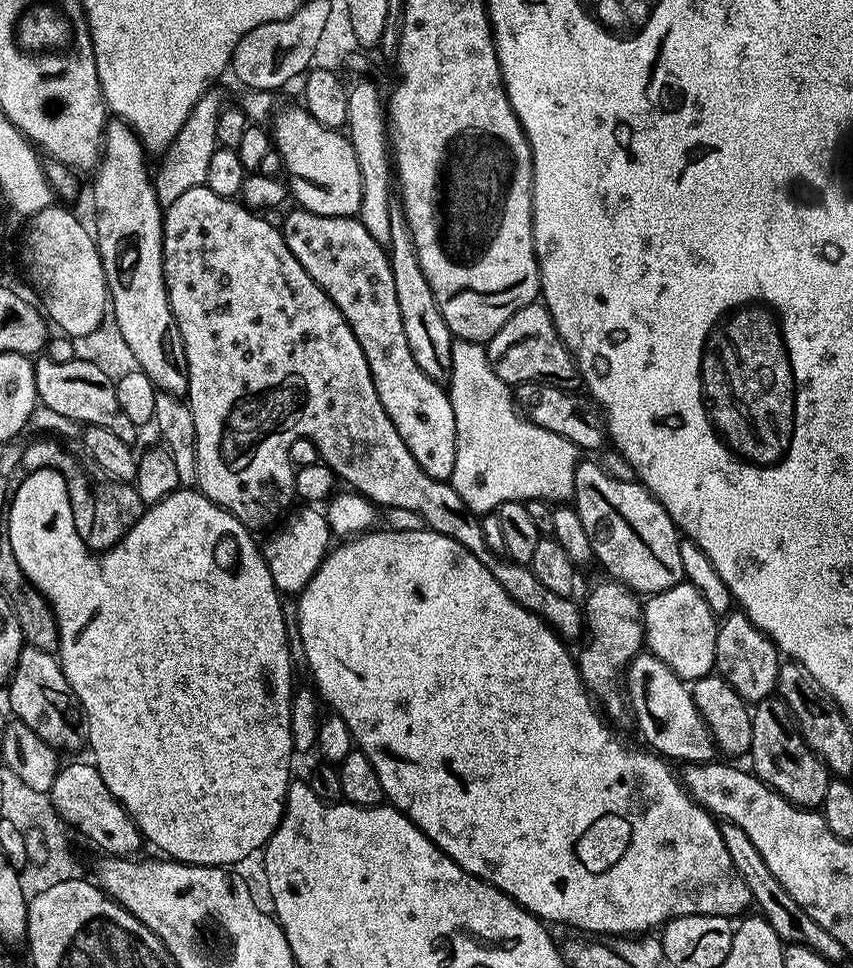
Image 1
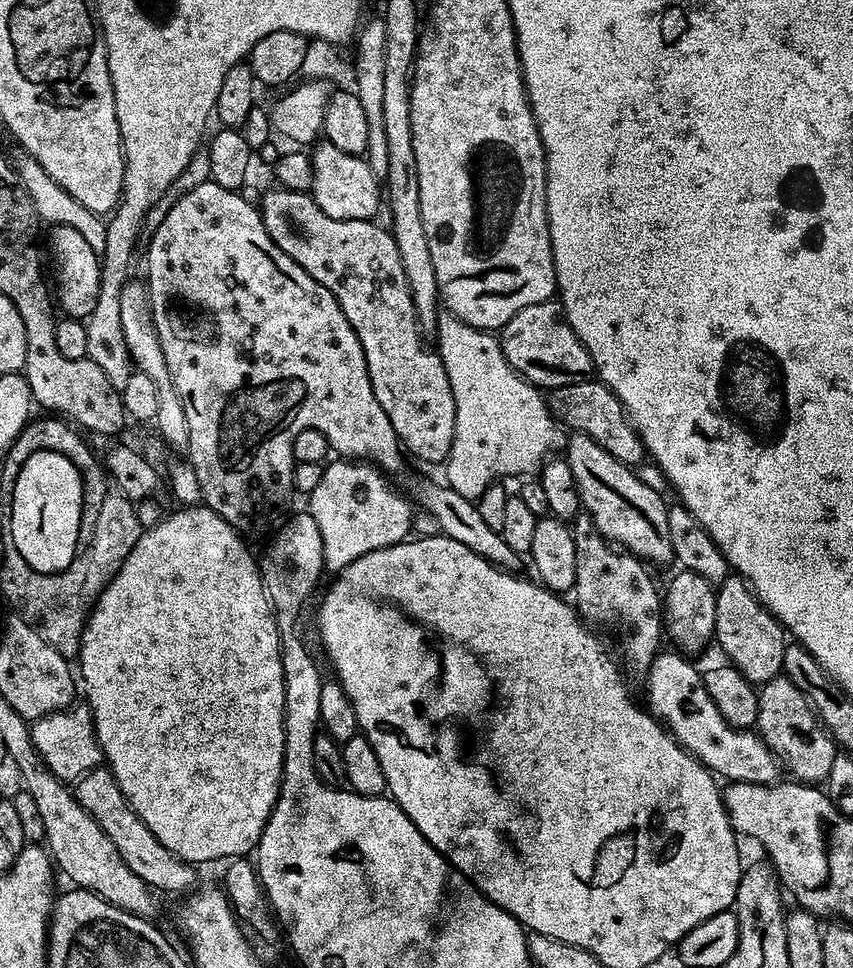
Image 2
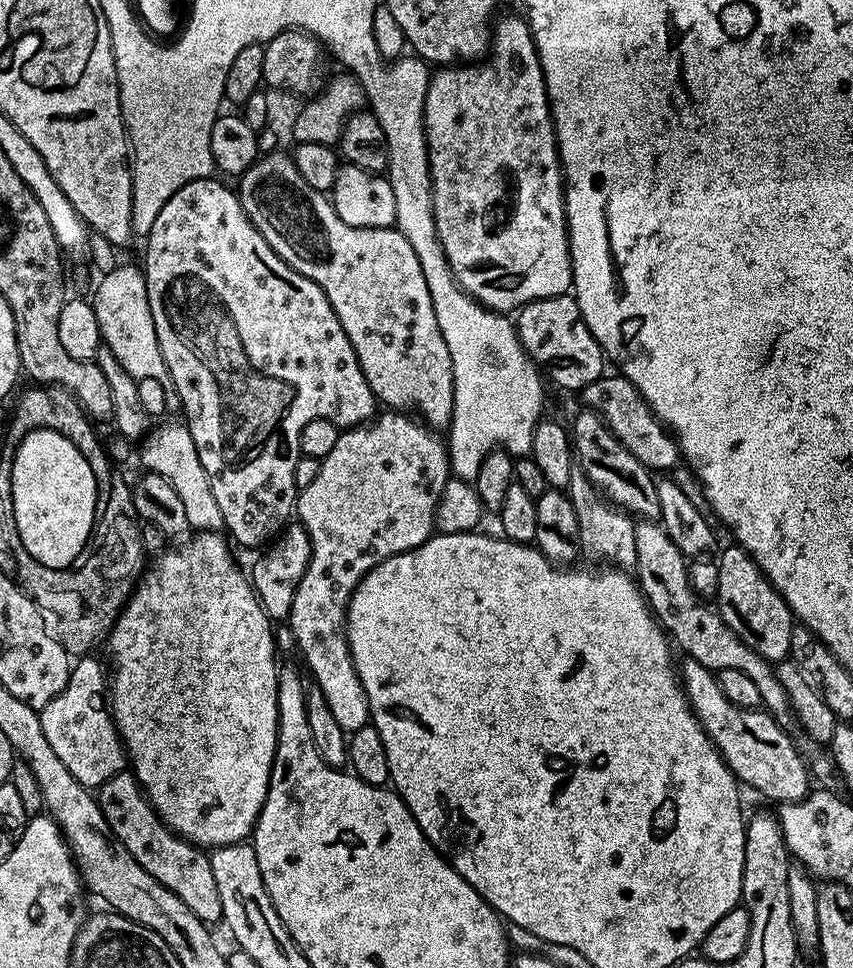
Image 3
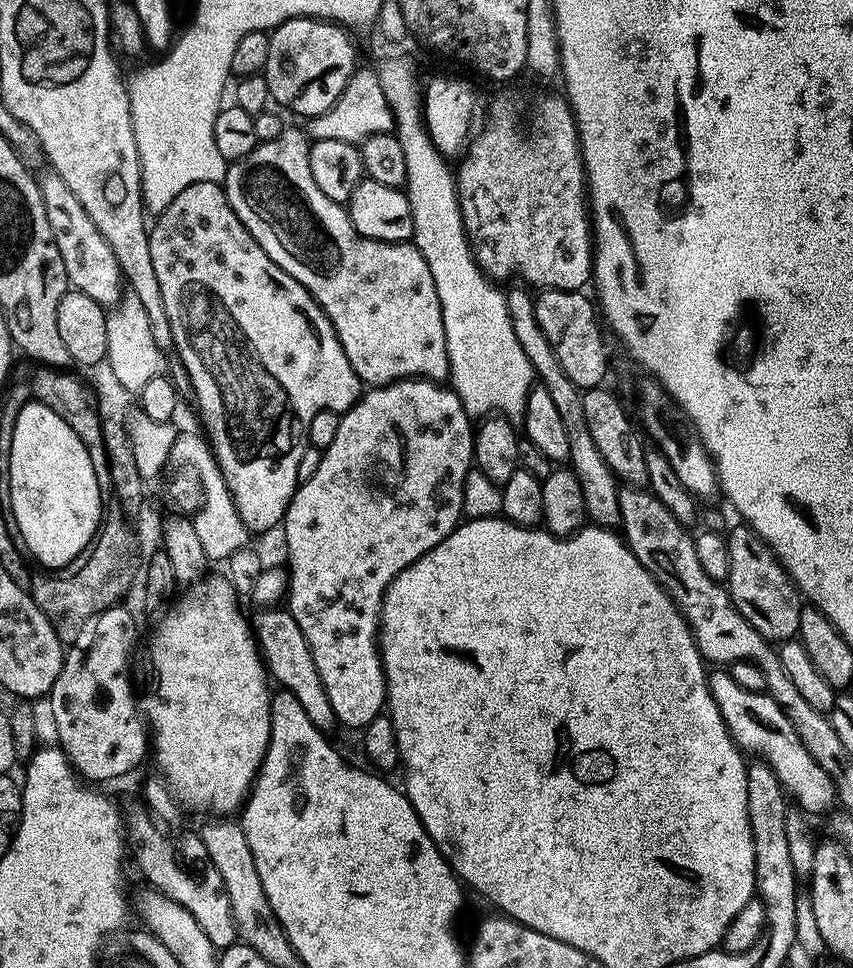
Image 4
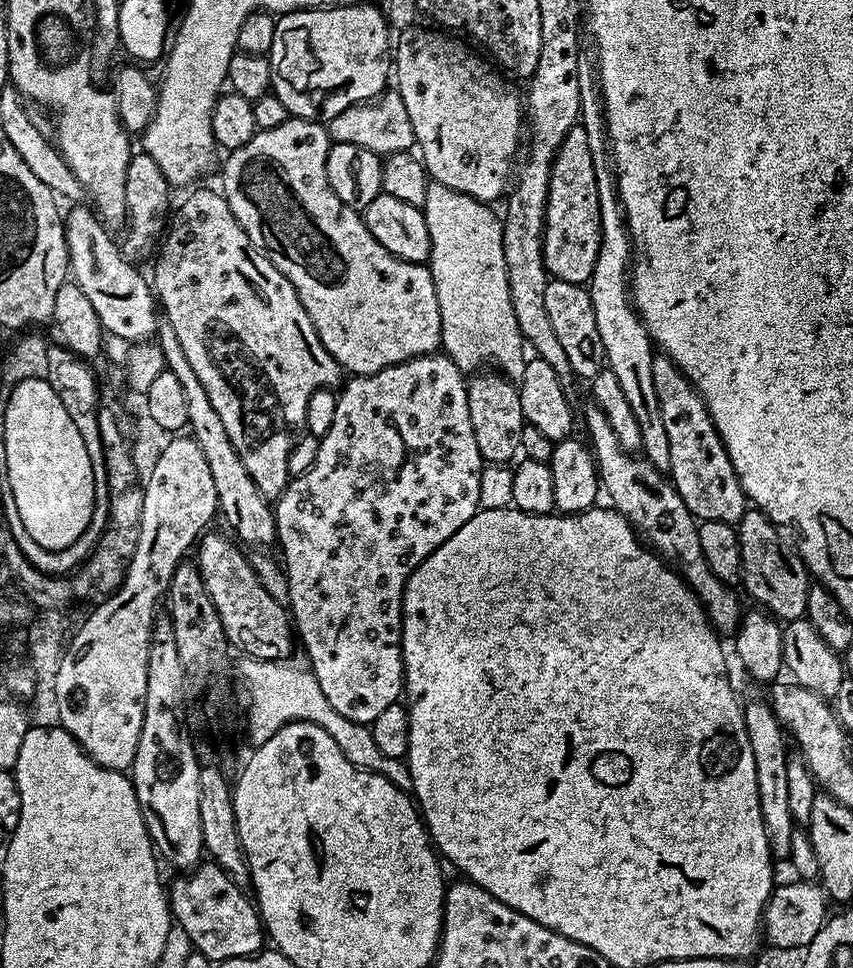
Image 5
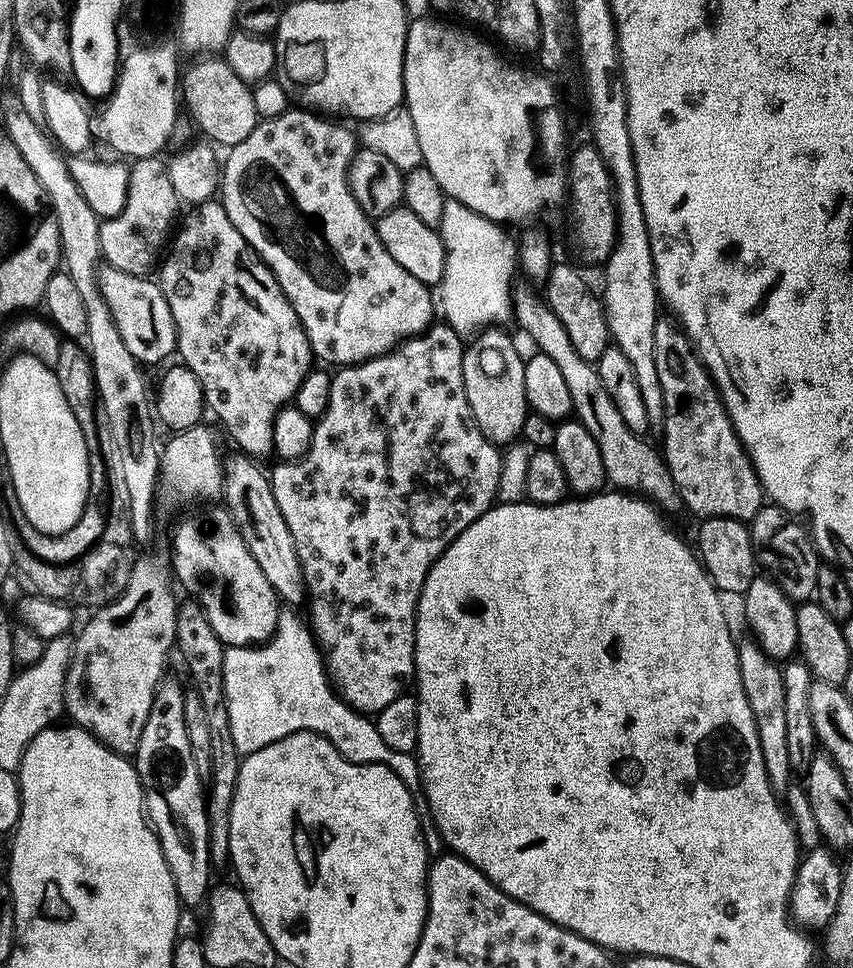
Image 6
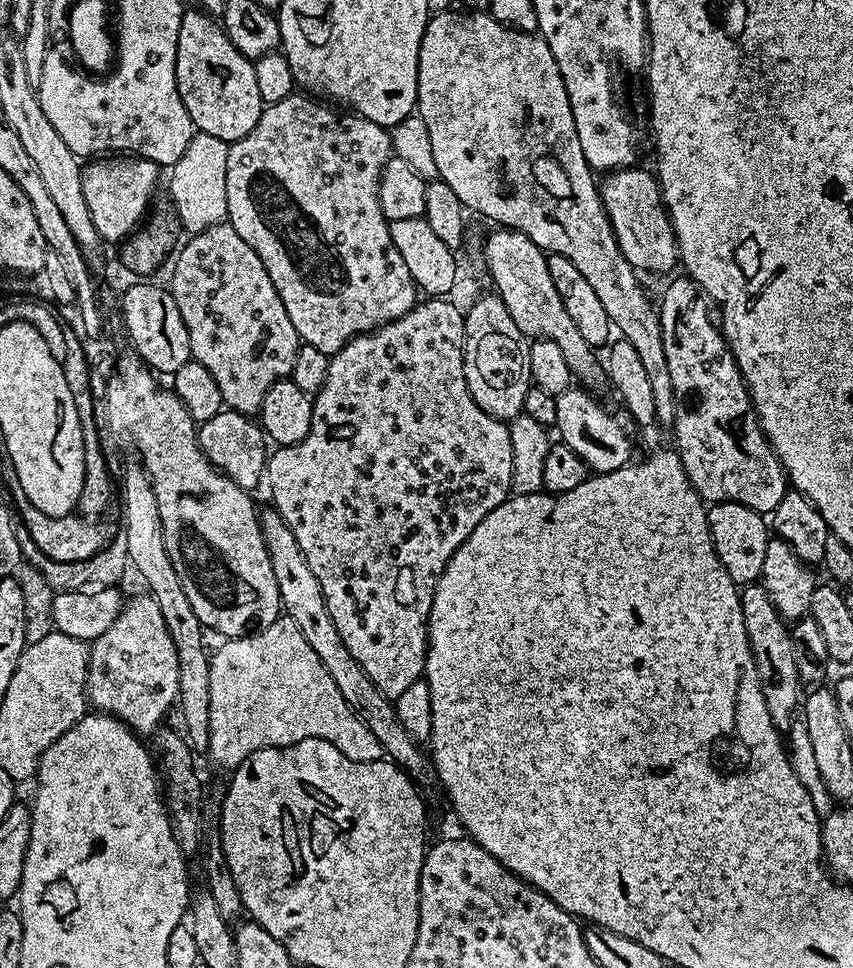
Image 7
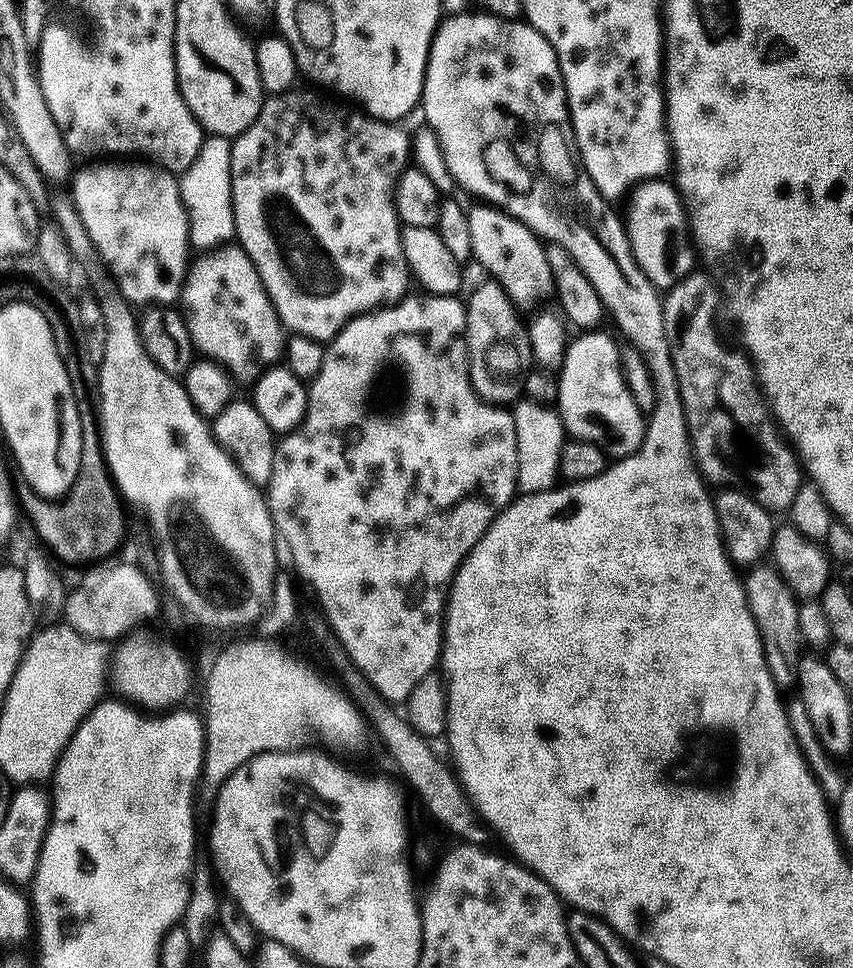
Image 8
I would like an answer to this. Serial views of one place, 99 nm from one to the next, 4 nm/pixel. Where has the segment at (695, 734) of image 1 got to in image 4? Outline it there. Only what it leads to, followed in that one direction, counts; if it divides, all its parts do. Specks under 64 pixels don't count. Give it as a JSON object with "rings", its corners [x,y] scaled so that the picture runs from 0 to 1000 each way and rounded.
{"rings":[[[853,692],[831,693],[830,712],[863,772],[872,779],[886,777],[882,779],[903,790],[920,819],[931,827],[932,834],[944,841],[974,840],[974,835],[981,834],[980,813],[973,800],[968,800],[968,795],[964,795],[964,791],[954,787],[950,775],[945,775],[940,762],[936,762],[926,742],[921,742],[917,729],[912,729],[912,725],[907,725],[907,721],[900,718],[899,714],[873,713],[865,709],[865,705],[860,705],[858,695]]]}

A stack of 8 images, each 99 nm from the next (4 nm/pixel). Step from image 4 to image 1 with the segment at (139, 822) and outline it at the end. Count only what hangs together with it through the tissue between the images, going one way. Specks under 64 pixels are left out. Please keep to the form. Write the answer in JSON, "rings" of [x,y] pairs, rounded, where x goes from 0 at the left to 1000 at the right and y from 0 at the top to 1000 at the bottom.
{"rings":[[[76,788],[70,799],[63,804],[63,812],[59,819],[61,831],[67,841],[81,856],[90,855],[108,872],[114,872],[127,884],[158,885],[166,873],[166,865],[162,853],[152,845],[150,838],[129,820],[124,808],[120,808],[120,800],[111,788]]]}

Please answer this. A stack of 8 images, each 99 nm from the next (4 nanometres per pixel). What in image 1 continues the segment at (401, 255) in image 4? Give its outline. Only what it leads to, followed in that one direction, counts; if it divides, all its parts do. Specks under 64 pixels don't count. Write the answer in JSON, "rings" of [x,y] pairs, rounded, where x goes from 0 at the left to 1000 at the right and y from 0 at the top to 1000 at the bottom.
{"rings":[[[348,214],[331,230],[333,249],[349,271],[368,287],[368,291],[389,309],[406,329],[438,390],[438,403],[448,415],[448,424],[462,436],[462,444],[476,457],[476,465],[485,469],[485,477],[510,496],[529,497],[535,468],[532,424],[522,398],[509,395],[485,374],[481,357],[476,357],[476,341],[471,341],[471,323],[467,320],[467,304],[462,304],[462,283],[457,279],[451,253],[438,250],[434,240],[420,225],[374,223]]]}

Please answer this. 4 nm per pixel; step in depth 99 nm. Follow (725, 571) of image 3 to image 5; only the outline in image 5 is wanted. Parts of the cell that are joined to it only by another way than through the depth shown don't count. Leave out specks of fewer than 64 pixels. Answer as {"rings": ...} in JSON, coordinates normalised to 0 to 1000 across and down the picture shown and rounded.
{"rings":[[[885,523],[872,528],[862,548],[870,568],[870,607],[877,611],[878,618],[887,620],[894,631],[916,643],[944,639],[950,592],[937,569],[914,555],[916,546]]]}

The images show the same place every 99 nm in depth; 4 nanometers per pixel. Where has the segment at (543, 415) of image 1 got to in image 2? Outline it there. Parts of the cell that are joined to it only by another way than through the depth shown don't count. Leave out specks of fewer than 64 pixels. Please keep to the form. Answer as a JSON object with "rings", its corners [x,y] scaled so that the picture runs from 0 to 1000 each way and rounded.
{"rings":[[[702,390],[673,395],[668,399],[654,399],[644,406],[642,418],[646,429],[651,430],[662,443],[696,452],[696,457],[701,457],[701,461],[720,469],[725,477],[737,481],[756,478],[755,458],[737,434],[735,424]]]}

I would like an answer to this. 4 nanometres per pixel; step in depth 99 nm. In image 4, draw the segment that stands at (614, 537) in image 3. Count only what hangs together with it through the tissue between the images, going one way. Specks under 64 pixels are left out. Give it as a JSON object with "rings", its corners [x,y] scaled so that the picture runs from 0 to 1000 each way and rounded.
{"rings":[[[618,296],[594,299],[593,316],[598,324],[598,337],[603,337],[603,346],[612,356],[612,362],[621,374],[627,392],[632,394],[649,414],[649,420],[659,431],[659,437],[664,449],[668,456],[668,480],[672,490],[678,494],[678,502],[682,502],[682,519],[688,536],[695,542],[705,545],[721,546],[727,539],[727,524],[725,523],[725,510],[728,501],[722,491],[710,481],[710,475],[706,469],[701,469],[701,461],[696,461],[696,452],[692,452],[692,444],[687,441],[687,428],[682,424],[682,402],[668,390],[664,390],[664,382],[654,375],[649,362],[645,362],[645,353],[640,353],[640,345],[635,345],[635,337],[631,337],[628,327],[628,306]]]}

